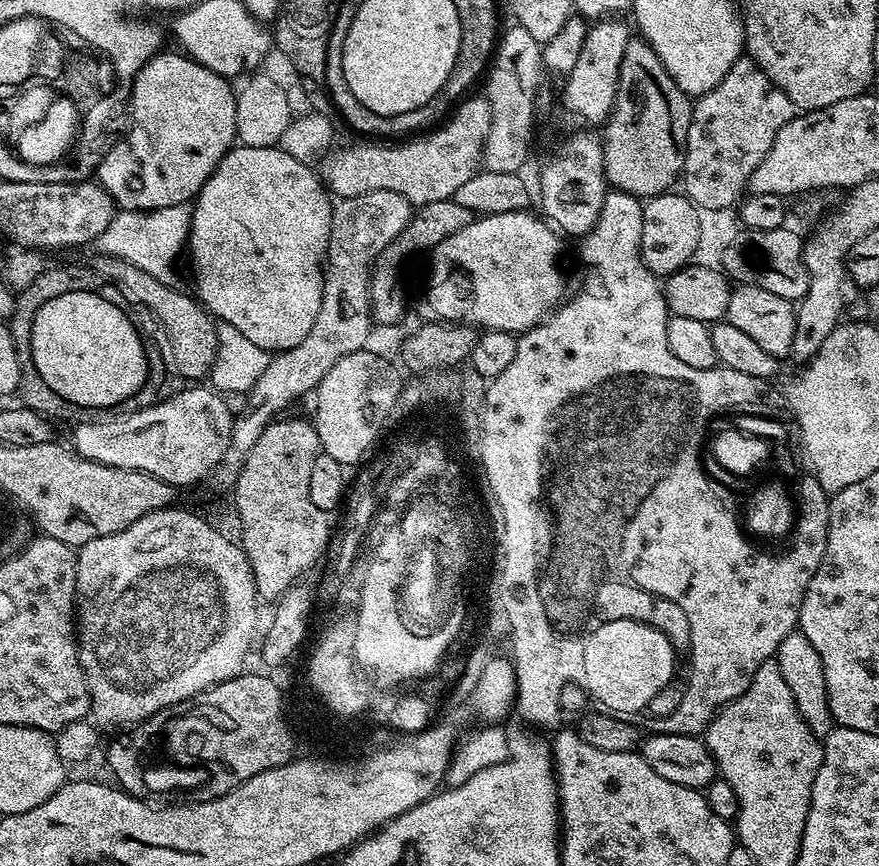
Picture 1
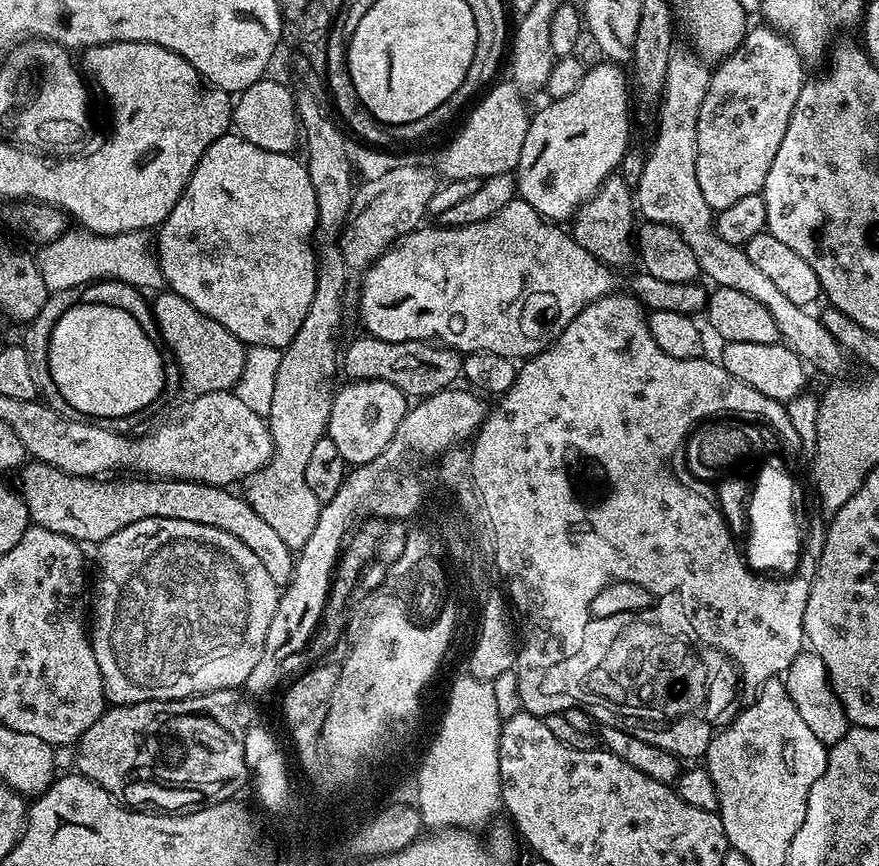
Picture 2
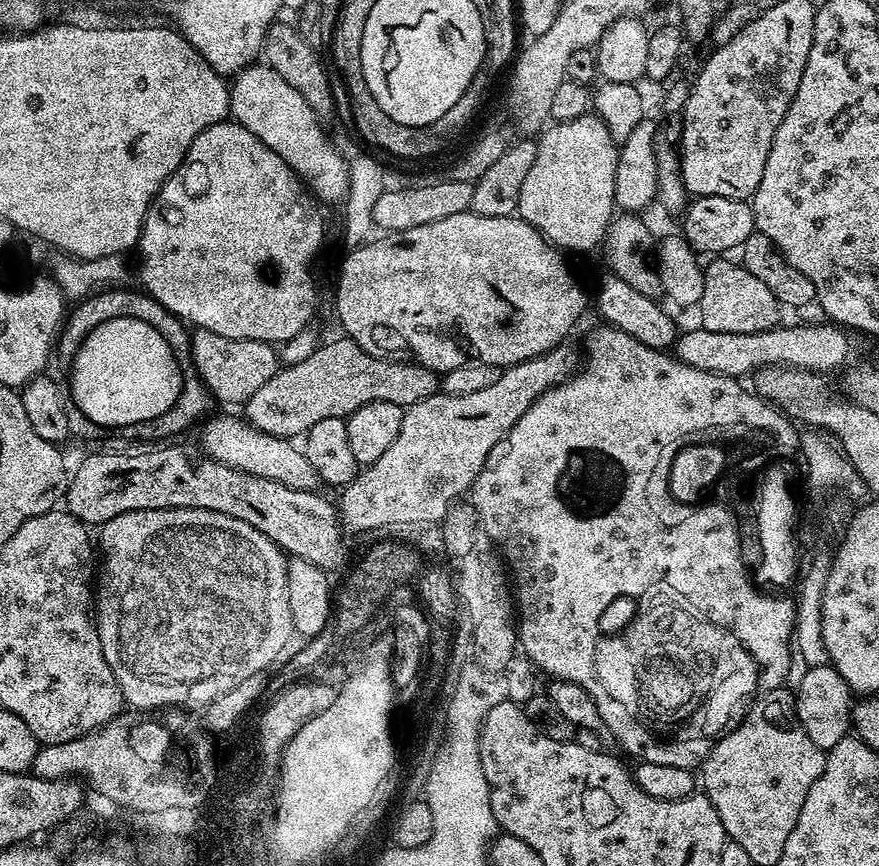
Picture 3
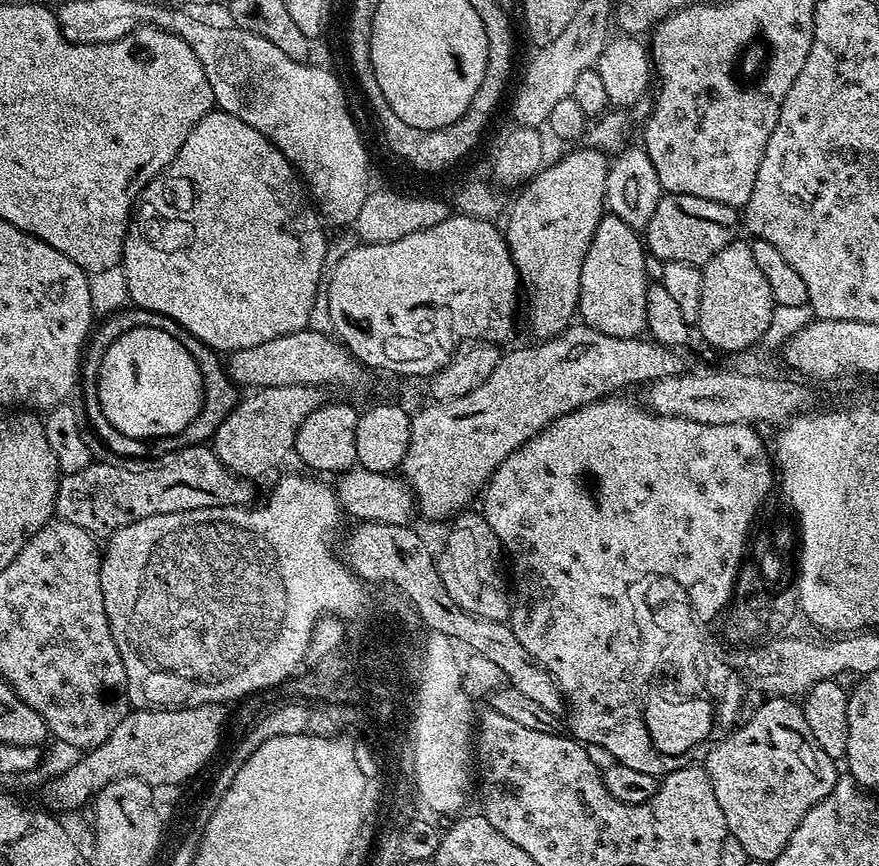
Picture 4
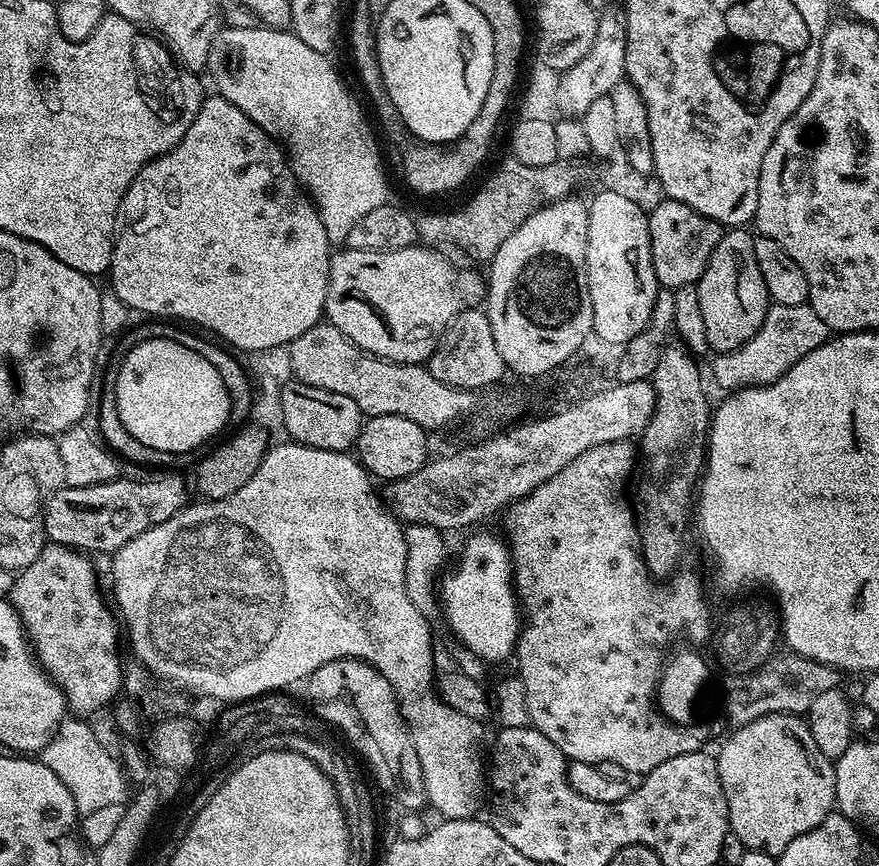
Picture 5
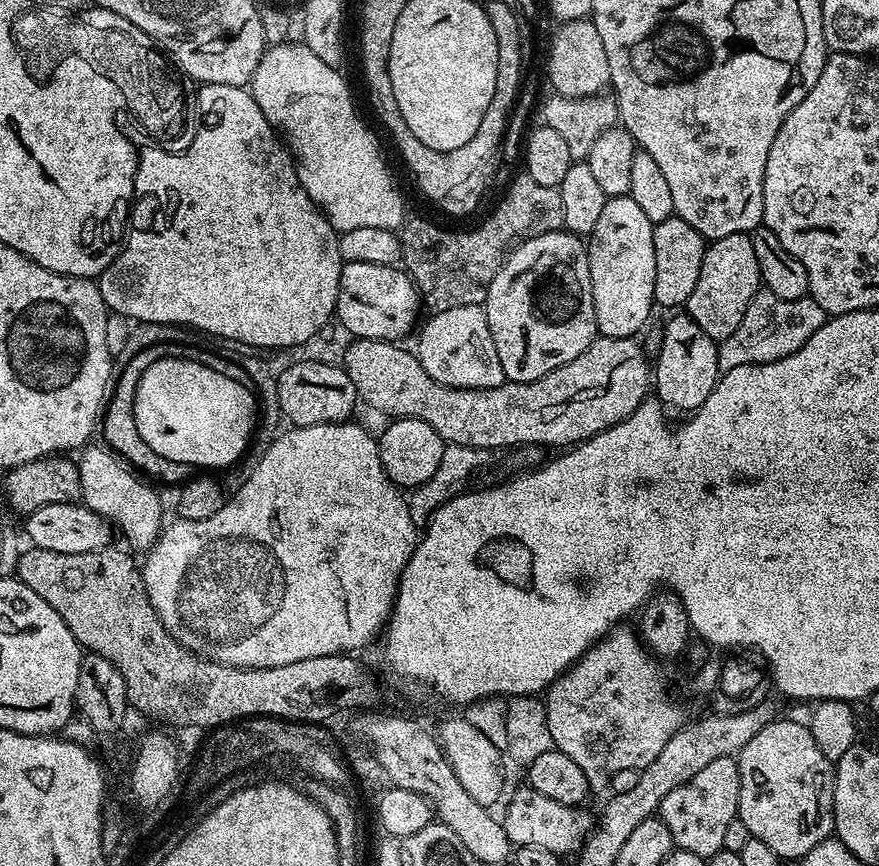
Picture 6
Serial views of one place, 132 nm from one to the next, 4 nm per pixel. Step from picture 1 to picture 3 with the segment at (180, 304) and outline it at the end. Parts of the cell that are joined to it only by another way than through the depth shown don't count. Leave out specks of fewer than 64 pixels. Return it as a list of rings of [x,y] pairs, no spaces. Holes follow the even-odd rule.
[[[196,328],[191,333],[194,366],[212,394],[213,401],[243,406],[261,386],[266,386],[270,378],[282,367],[282,361],[273,345],[261,340],[239,340],[222,338],[214,330]]]

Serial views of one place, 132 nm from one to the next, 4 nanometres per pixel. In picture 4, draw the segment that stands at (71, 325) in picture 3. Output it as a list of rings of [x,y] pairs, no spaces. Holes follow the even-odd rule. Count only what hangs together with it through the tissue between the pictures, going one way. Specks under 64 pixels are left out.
[[[125,306],[118,312],[112,313],[110,316],[103,317],[93,327],[87,345],[82,353],[83,363],[80,365],[80,375],[78,377],[79,391],[84,391],[84,408],[82,407],[82,416],[94,431],[100,435],[100,440],[112,452],[117,452],[120,458],[144,458],[149,455],[149,445],[143,440],[135,440],[121,432],[113,432],[110,426],[110,418],[106,418],[106,414],[102,414],[102,406],[98,402],[98,394],[96,393],[96,375],[100,373],[100,363],[106,354],[106,350],[110,350],[110,346],[119,336],[126,334],[135,328],[164,328],[168,331],[168,335],[178,338],[178,342],[182,342],[184,351],[190,354],[190,358],[198,366],[198,374],[202,374],[201,384],[204,385],[204,405],[200,407],[200,413],[194,418],[191,429],[180,433],[175,437],[174,444],[176,448],[189,448],[192,444],[204,444],[211,441],[212,436],[218,430],[218,426],[222,426],[222,422],[226,418],[226,414],[230,414],[230,410],[234,410],[238,403],[237,385],[233,384],[229,378],[225,365],[222,363],[221,357],[217,355],[213,349],[207,344],[202,343],[197,336],[191,336],[185,328],[182,328],[178,322],[174,322],[168,316],[163,316],[157,312],[151,312],[145,308],[137,308],[135,306]]]

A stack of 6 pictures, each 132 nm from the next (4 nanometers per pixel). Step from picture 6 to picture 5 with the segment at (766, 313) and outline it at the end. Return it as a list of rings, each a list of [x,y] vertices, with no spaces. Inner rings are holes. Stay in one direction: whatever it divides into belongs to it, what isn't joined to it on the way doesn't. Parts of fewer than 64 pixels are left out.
[[[772,304],[758,334],[754,334],[754,338],[750,338],[750,342],[746,342],[738,350],[725,352],[715,357],[716,361],[712,364],[712,376],[716,379],[718,387],[728,388],[724,390],[773,384],[775,380],[782,378],[782,374],[786,374],[790,370],[790,366],[794,366],[794,362],[806,358],[806,354],[810,354],[810,350],[822,346],[829,338],[830,329],[826,326],[826,322],[822,322],[822,318],[818,318],[818,314],[814,314],[814,310],[808,304],[799,304],[798,306]]]

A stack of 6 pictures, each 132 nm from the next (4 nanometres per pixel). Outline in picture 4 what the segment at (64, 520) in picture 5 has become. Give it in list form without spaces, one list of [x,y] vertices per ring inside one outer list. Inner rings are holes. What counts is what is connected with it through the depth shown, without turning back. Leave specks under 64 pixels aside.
[[[192,444],[189,448],[176,448],[171,451],[166,453],[165,456],[158,457],[157,460],[152,460],[153,458],[132,458],[127,462],[116,462],[120,464],[99,464],[99,462],[93,462],[86,466],[86,470],[78,470],[78,474],[70,474],[69,476],[61,475],[60,485],[56,491],[55,515],[66,522],[74,522],[74,526],[82,526],[82,530],[92,533],[97,538],[107,538],[115,534],[118,530],[122,530],[122,526],[130,526],[130,522],[138,522],[142,518],[150,518],[154,514],[170,514],[171,512],[185,512],[186,510],[206,510],[207,508],[243,508],[253,503],[253,481],[243,476],[234,475],[219,460],[211,447],[204,444]]]

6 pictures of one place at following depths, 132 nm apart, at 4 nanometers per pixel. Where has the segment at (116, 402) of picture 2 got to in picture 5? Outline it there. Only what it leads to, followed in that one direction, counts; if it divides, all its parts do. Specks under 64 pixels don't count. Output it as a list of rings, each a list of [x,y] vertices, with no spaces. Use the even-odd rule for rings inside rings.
[[[171,335],[155,336],[152,340],[145,340],[142,344],[136,344],[134,350],[130,350],[126,354],[126,358],[120,364],[120,377],[114,380],[118,393],[119,418],[122,426],[126,426],[126,430],[134,438],[138,438],[138,442],[142,442],[142,446],[150,446],[154,450],[162,450],[163,452],[174,452],[183,454],[183,452],[192,452],[195,448],[200,448],[207,442],[211,436],[216,436],[228,424],[228,419],[234,416],[232,411],[232,403],[230,402],[230,394],[226,394],[226,386],[222,382],[222,374],[218,374],[218,370],[214,370],[214,366],[210,366],[210,362],[206,362],[199,354],[194,354],[190,346],[182,346]]]

